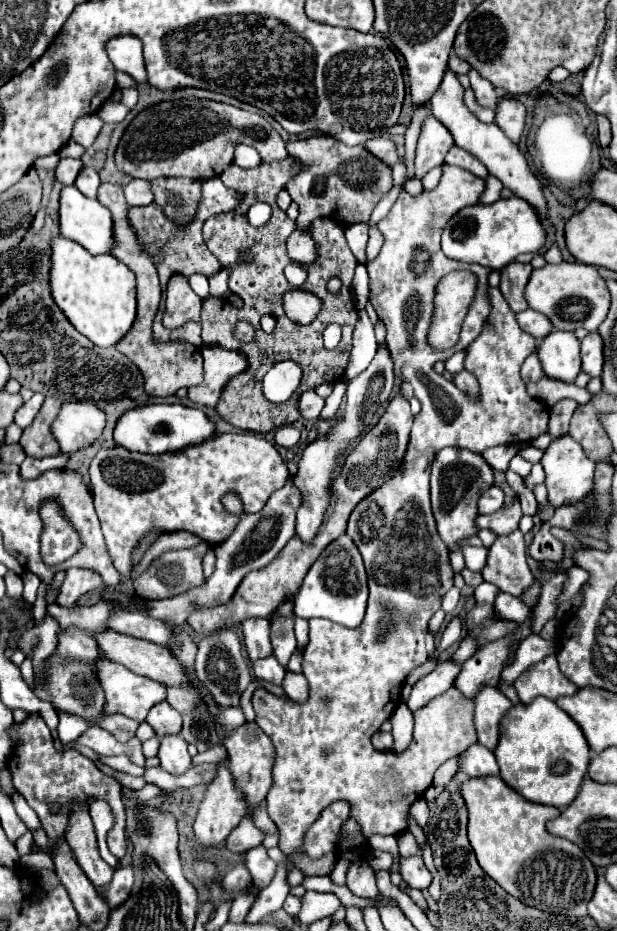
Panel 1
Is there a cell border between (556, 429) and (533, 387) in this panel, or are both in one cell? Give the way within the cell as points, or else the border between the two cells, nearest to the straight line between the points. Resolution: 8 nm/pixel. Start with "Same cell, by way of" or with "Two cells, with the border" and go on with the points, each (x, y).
Two cells, with the border (549, 407), (563, 399), (575, 400), (579, 405)

